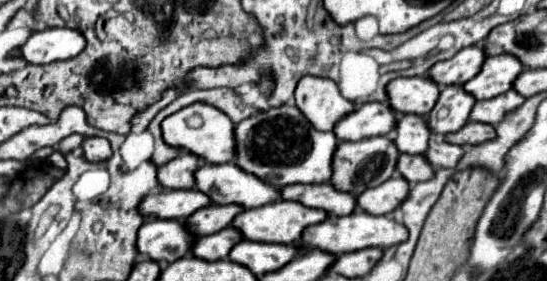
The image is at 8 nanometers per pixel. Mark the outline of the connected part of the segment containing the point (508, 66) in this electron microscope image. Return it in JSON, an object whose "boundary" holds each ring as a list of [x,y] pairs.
{"boundary":[[[513,55],[487,57],[481,73],[467,81],[463,87],[475,99],[493,99],[501,93],[507,93],[513,87],[515,79],[523,73],[523,69],[525,67],[521,65],[521,61]]]}

